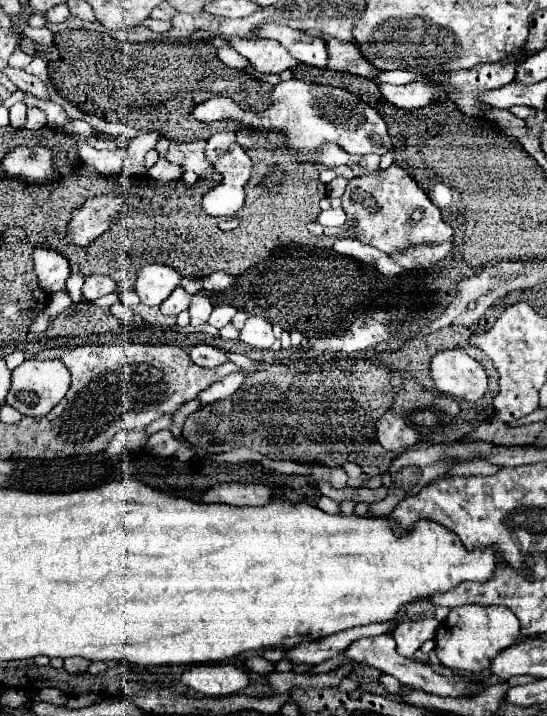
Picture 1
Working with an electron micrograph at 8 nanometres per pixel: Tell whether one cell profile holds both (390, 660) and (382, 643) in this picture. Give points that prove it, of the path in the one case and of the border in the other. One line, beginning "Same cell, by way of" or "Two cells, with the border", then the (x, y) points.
Same cell, by way of (389, 652)

